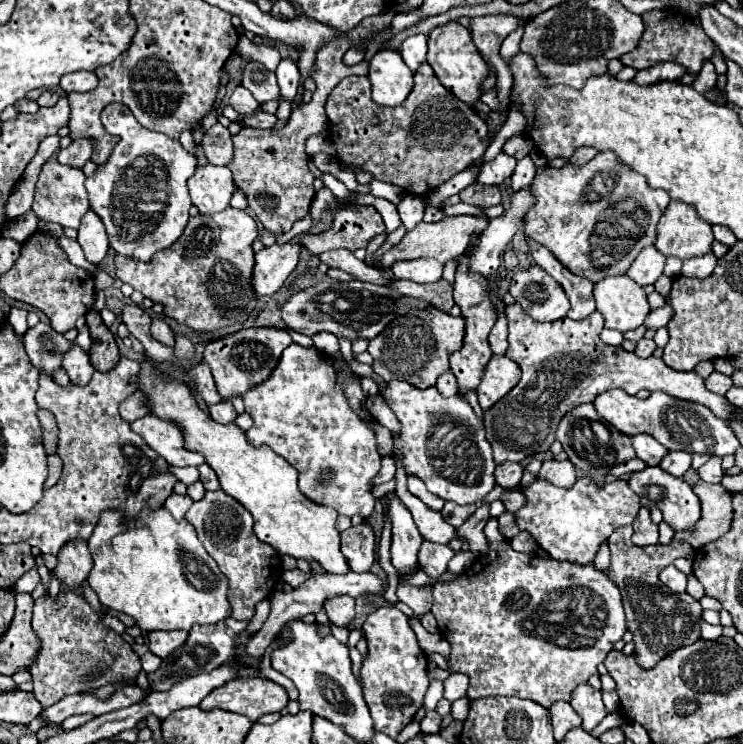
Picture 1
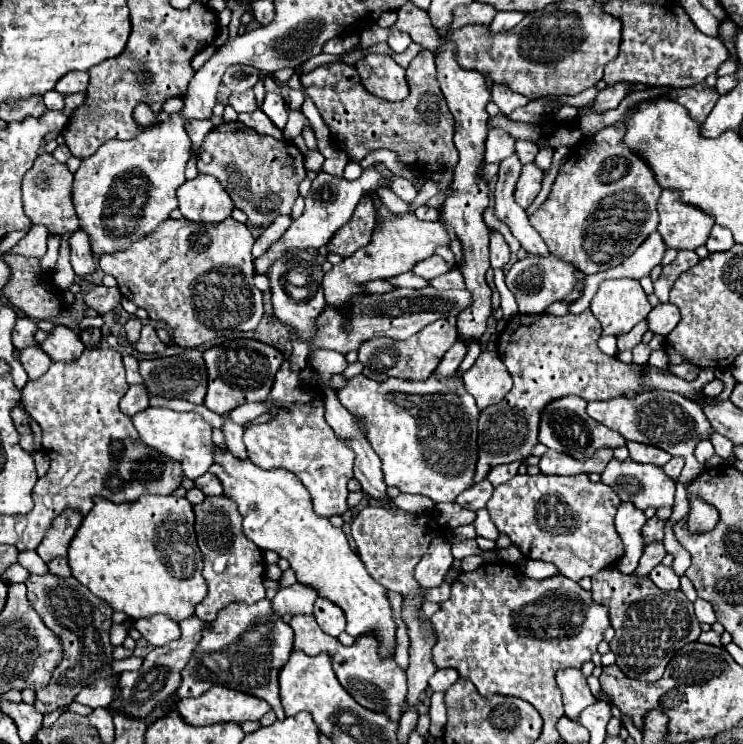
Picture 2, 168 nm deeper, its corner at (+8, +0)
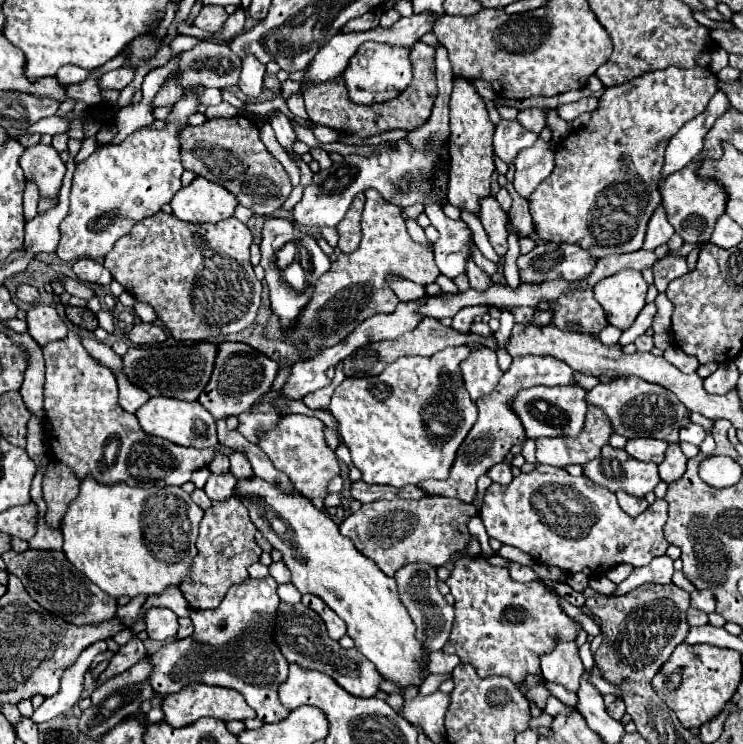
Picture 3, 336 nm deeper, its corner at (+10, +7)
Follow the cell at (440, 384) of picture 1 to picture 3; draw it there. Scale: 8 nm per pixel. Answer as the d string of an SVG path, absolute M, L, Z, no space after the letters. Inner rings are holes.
M467 306L462 308L454 318L452 318L452 328L456 328L458 332L468 334L470 332L470 324L474 320L474 316L482 316L488 313L487 306Z

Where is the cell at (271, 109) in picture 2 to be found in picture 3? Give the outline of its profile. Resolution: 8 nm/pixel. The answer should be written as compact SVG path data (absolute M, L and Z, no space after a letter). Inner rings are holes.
M272 110L270 112L270 126L274 128L275 136L278 142L284 146L284 150L292 156L294 150L292 150L292 142L296 140L296 134L292 130L292 124L288 120L286 114L282 114L280 110Z

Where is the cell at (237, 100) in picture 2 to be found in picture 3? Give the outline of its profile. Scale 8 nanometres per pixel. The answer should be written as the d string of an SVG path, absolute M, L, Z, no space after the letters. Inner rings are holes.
M246 56L242 60L242 74L240 74L240 90L246 94L246 104L254 102L262 92L262 78L264 78L264 64L260 64L254 56Z

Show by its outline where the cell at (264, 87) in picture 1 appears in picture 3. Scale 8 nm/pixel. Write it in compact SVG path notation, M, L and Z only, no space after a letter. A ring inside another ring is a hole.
M198 42L192 50L182 52L180 84L202 84L208 88L230 88L238 84L242 60L226 46L214 42Z

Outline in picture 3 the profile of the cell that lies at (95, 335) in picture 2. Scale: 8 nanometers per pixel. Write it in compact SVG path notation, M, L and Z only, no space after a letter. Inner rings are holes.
M68 306L66 308L66 316L72 324L80 326L80 328L86 328L86 330L96 330L98 328L98 320L96 316L88 310L88 308L74 308L74 306Z

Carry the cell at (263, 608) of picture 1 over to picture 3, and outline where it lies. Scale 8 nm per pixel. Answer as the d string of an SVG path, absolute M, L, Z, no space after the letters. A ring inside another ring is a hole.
M250 578L228 590L224 600L214 610L192 610L194 634L184 640L174 640L152 654L154 672L150 678L158 694L180 692L188 684L210 684L238 690L246 702L256 710L262 722L280 722L290 710L278 700L278 686L288 676L288 660L276 642L272 642L272 628L276 626L276 612L280 598L276 596L276 580Z

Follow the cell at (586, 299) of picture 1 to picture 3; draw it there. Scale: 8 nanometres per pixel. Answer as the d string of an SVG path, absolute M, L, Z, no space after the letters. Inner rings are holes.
M502 120L498 124L498 128L496 128L496 134L494 134L494 154L502 162L512 166L516 156L518 156L518 152L522 148L532 146L536 140L538 140L538 134L522 128L516 120L514 122Z

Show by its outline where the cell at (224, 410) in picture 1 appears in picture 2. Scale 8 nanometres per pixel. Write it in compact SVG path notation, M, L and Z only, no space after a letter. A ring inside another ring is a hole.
M224 417L226 425L224 425L224 437L226 437L226 445L228 445L228 451L232 455L236 455L238 459L248 459L248 453L246 453L246 447L242 443L242 433L244 433L244 427L236 425L230 421L230 417Z

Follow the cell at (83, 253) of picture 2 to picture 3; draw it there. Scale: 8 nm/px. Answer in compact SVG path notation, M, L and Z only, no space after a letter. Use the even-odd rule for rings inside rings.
M78 258L74 264L72 264L72 270L76 272L76 276L84 282L96 282L96 284L102 284L102 286L108 286L112 276L110 272L98 262L98 260L92 260L92 258Z

